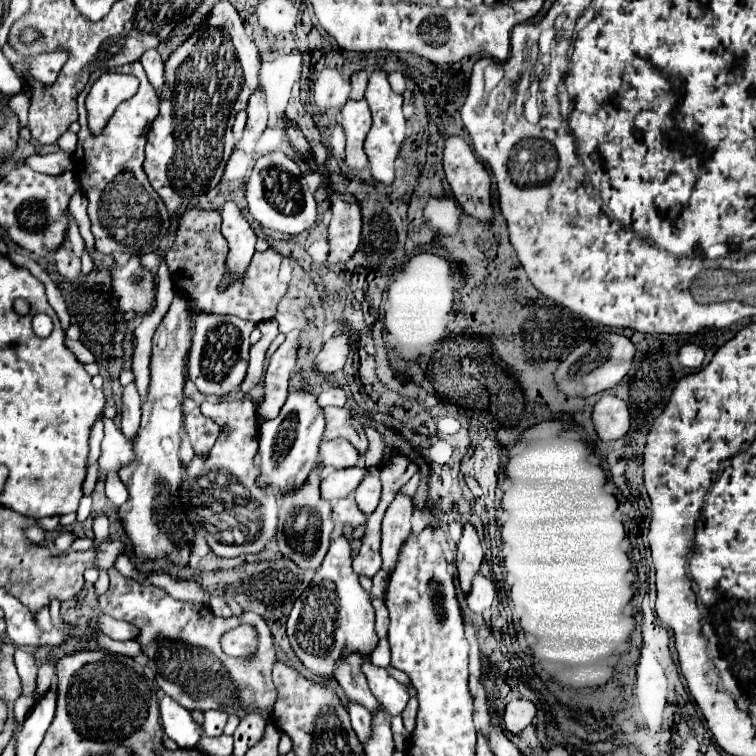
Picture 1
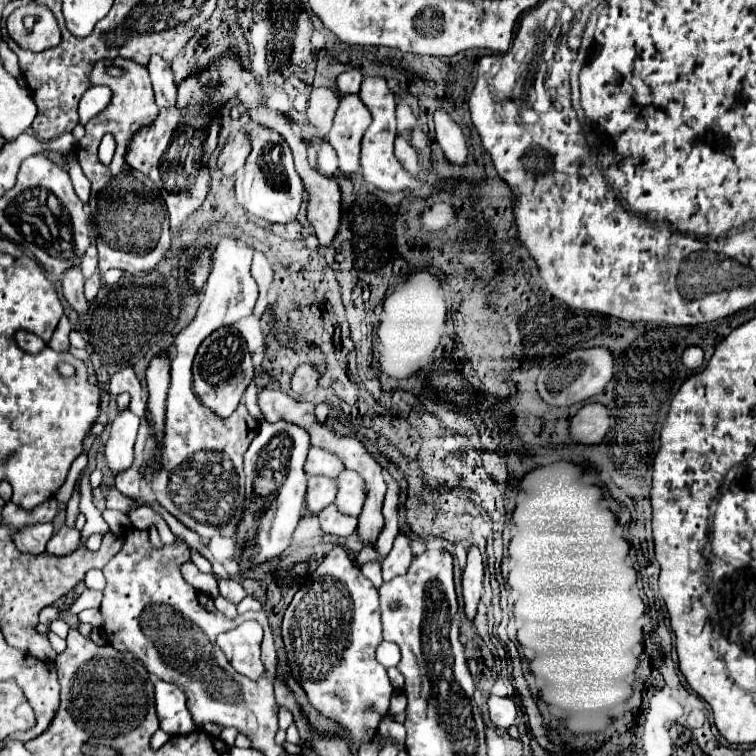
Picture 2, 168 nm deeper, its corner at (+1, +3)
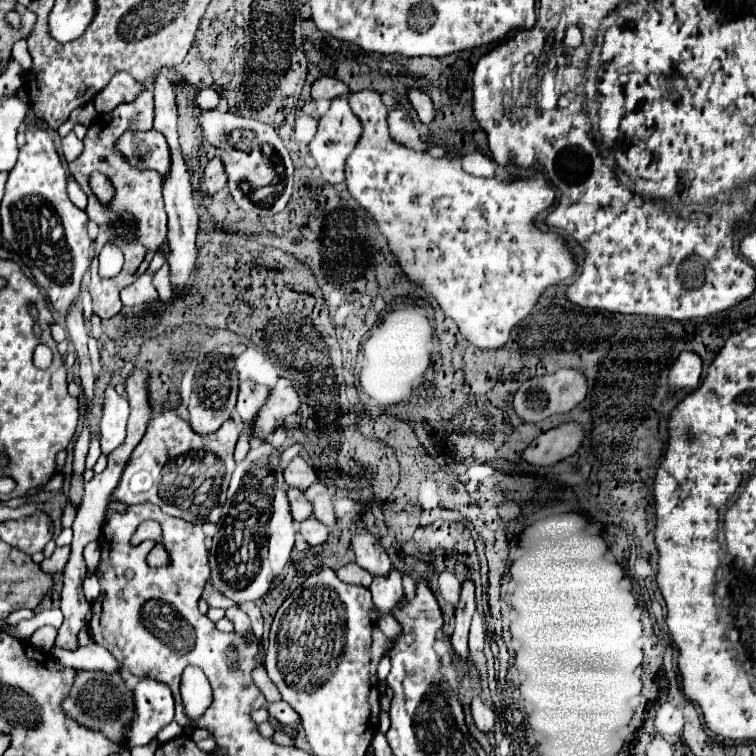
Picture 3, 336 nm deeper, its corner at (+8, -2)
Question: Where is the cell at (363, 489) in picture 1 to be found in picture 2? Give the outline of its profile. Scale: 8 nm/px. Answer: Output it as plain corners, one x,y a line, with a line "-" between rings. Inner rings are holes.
343,471
337,477
337,499
335,505
341,513
357,517
363,509
363,497
365,497
365,487
363,479
353,473
353,471

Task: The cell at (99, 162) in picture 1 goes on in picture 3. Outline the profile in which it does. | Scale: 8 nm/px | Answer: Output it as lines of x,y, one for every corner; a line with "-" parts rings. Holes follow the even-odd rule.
144,90
136,96
136,100
116,106
112,112
108,112
104,118
100,114
94,118
92,126
88,128
84,136
84,150
82,154
68,164
70,174
76,178
76,182
82,186
82,190
88,194
88,206
86,214
92,222
98,224
98,236
96,236
96,252
100,252
106,244
116,244
124,254
124,268
114,278
102,278
98,274
98,260
92,260
92,282
90,282
90,296
94,300
94,312
100,318
112,318
120,312
120,290
128,284
132,284
140,274
146,272
148,264
152,262
154,254
158,252
162,240
166,238
166,212
162,202
162,178
154,170
132,170
116,150
112,150
112,144
116,138
126,130
150,130
152,128
152,92
-
92,172
102,172
114,186
114,198
110,204
104,204
96,198
96,194
90,190
90,176

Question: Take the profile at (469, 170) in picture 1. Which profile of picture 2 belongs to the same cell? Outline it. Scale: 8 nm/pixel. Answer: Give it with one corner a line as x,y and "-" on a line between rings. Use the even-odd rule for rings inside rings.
441,109
435,111
435,131
437,131
437,143
441,145
445,157
453,165
467,165
467,145
463,139
461,129
457,123

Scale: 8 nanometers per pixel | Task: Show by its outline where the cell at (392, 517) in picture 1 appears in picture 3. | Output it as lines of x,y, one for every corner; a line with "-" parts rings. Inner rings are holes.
392,568
388,576
374,576
374,580
370,584
370,592
372,592
372,600
374,600
376,610
390,612
404,596
402,574
396,568

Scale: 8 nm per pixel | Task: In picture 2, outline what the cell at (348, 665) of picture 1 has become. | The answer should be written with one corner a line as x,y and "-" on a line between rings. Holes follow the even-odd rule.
385,717
385,719
381,721
379,733
383,733
385,737
395,739
395,741
399,741
399,743
405,743
405,727
403,727
403,723
395,723
395,721
391,721
389,717

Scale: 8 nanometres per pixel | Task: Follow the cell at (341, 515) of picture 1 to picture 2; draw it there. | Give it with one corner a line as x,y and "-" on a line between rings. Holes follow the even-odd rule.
329,505
319,515
319,523
323,533
335,535
335,537
349,537
357,529
357,517
347,517
337,511
335,505

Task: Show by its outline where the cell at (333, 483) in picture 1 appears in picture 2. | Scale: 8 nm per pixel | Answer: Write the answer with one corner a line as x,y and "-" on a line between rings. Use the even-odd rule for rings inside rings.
309,477
307,483
307,511
319,513
323,507
335,501
337,485
329,477

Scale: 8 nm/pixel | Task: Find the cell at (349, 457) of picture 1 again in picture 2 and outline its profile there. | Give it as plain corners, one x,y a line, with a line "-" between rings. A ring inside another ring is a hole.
311,447
307,461
305,461
305,473
309,475
325,475
325,477
337,477
343,471
343,463
329,451

